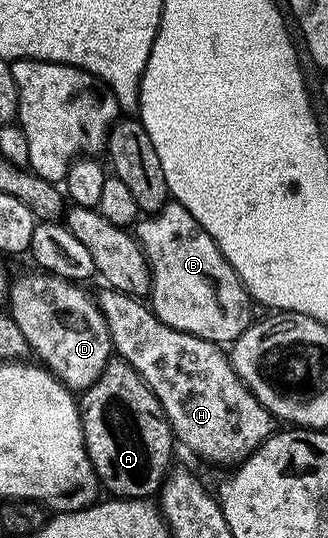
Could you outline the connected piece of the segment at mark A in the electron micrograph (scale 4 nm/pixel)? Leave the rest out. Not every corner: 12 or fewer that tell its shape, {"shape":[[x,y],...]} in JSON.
{"shape":[[110,358],[80,393],[110,497],[156,497],[175,437],[159,398]]}

